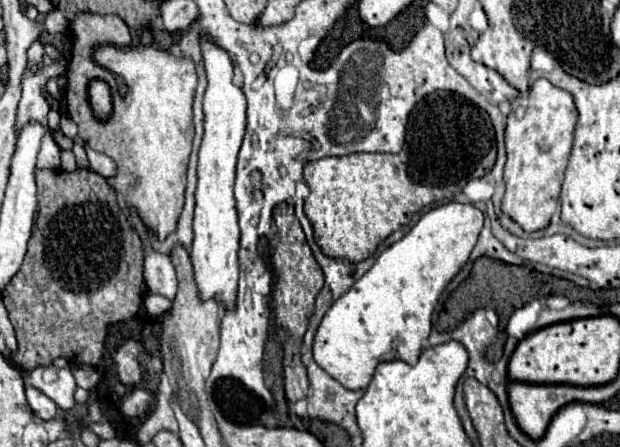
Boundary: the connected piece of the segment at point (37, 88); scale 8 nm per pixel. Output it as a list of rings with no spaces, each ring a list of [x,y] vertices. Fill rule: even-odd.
[[[55,60],[49,66],[41,66],[39,70],[31,70],[27,68],[25,78],[23,78],[23,96],[19,102],[19,122],[17,122],[17,130],[19,126],[23,126],[23,122],[29,122],[31,118],[35,118],[37,122],[47,124],[47,112],[49,112],[49,104],[45,100],[45,86],[51,78],[57,78],[61,74],[65,74],[65,64],[61,60]]]

